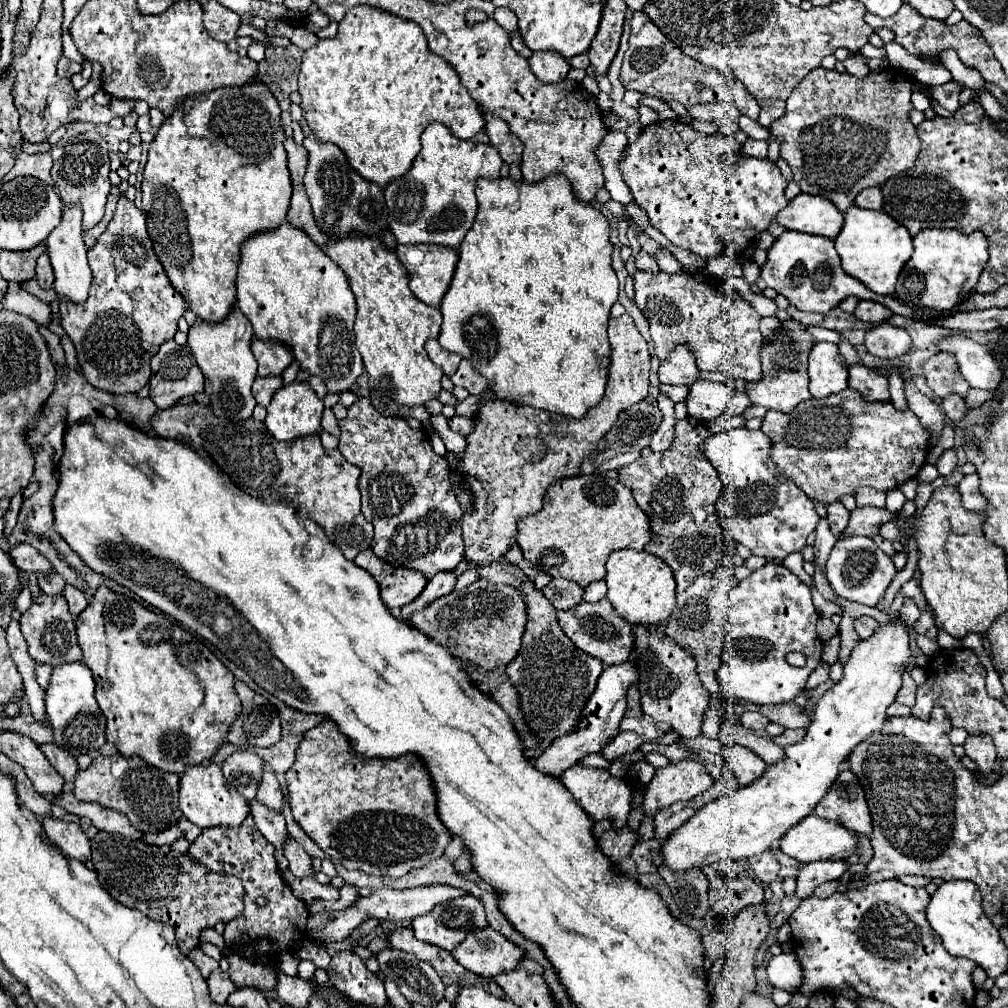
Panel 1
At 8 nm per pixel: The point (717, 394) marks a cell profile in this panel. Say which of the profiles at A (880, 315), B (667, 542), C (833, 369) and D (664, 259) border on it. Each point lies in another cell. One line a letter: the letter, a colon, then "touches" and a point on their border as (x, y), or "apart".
A: apart
B: touches (696, 419)
C: apart
D: apart

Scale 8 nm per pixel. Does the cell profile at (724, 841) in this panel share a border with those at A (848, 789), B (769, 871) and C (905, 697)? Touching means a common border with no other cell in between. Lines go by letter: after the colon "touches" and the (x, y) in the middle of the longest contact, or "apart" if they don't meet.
A: touches (827, 791)
B: touches (756, 854)
C: touches (901, 684)

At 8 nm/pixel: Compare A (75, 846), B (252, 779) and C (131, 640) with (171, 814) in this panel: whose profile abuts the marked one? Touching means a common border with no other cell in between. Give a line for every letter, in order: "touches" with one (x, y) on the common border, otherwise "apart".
A: apart
B: apart
C: touches (152, 764)

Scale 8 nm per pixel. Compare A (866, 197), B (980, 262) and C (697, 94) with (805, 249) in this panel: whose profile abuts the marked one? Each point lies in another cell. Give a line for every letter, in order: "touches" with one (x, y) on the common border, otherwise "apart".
A: apart
B: touches (908, 303)
C: apart

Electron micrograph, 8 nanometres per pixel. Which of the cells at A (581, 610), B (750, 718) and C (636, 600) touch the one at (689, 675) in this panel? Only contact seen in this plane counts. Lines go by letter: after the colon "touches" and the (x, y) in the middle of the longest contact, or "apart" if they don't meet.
A: touches (631, 642)
B: apart
C: touches (647, 623)

